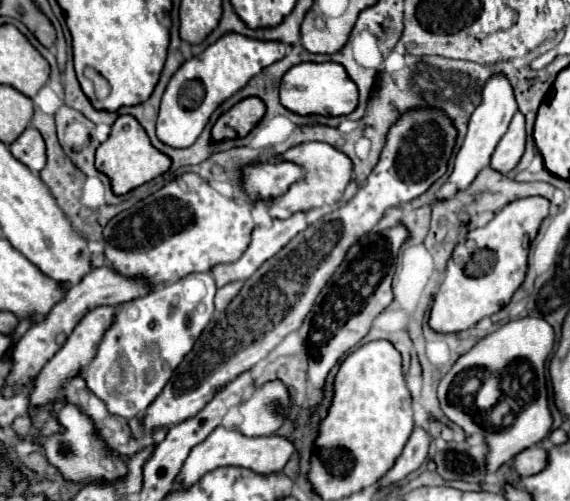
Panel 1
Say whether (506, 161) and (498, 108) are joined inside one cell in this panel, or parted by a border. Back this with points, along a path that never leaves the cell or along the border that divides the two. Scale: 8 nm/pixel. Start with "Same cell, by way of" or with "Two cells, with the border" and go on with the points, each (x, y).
Two cells, with the border (491, 164), (491, 158), (496, 150), (496, 145), (498, 145), (500, 139), (503, 139), (512, 122), (512, 117), (519, 110)

